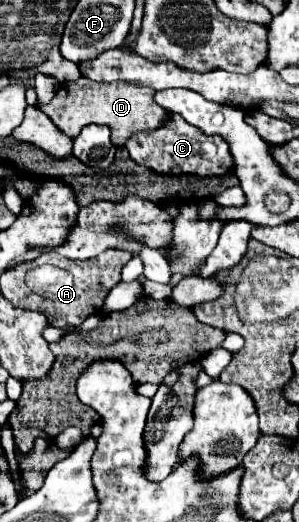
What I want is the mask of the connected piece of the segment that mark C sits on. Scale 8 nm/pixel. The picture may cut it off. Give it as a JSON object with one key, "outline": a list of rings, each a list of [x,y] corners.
{"outline":[[[172,115],[156,131],[138,133],[136,137],[130,137],[130,141],[126,141],[126,149],[138,165],[144,165],[156,173],[192,173],[200,177],[212,177],[224,175],[234,167],[228,143],[222,137],[208,137],[178,115]]]}

